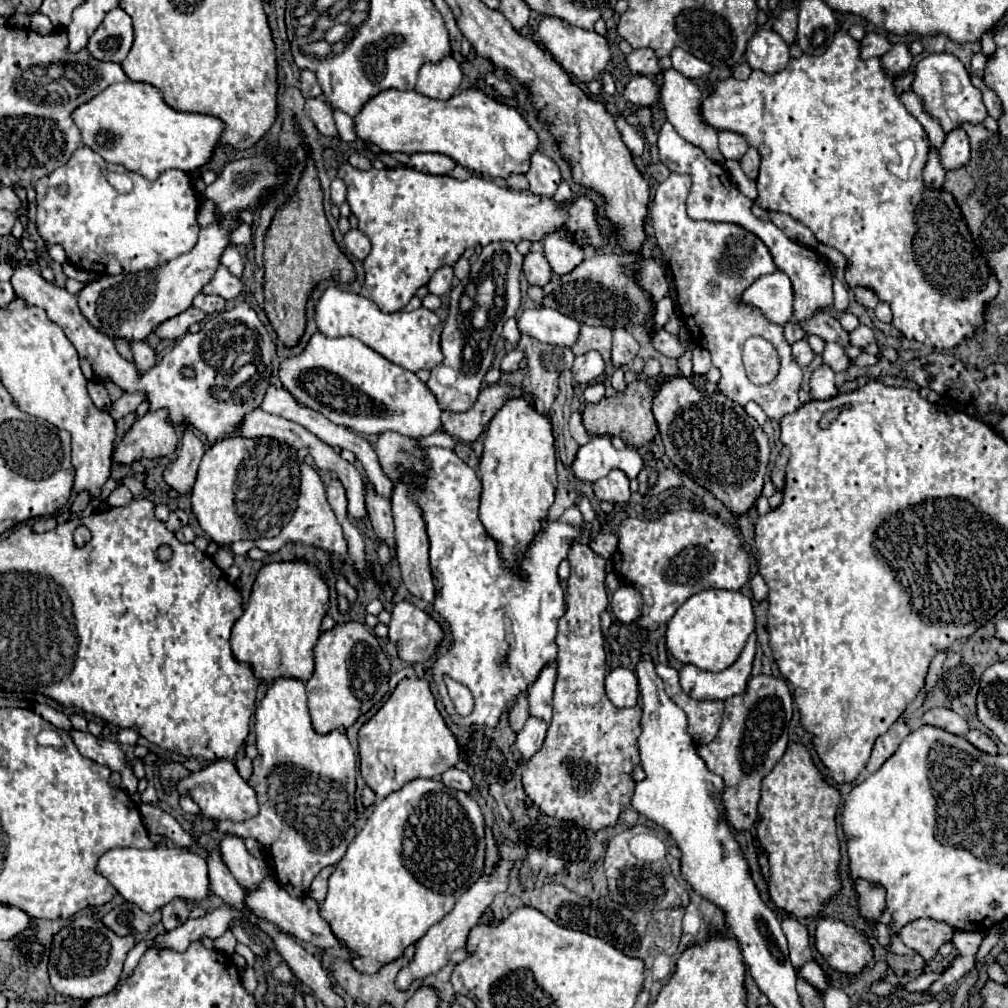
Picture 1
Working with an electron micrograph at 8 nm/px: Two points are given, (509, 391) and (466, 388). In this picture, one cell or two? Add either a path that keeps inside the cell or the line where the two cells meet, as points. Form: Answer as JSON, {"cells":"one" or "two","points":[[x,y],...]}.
{"cells":"two","points":[[443,411],[467,412],[478,400],[481,389],[485,384]]}

